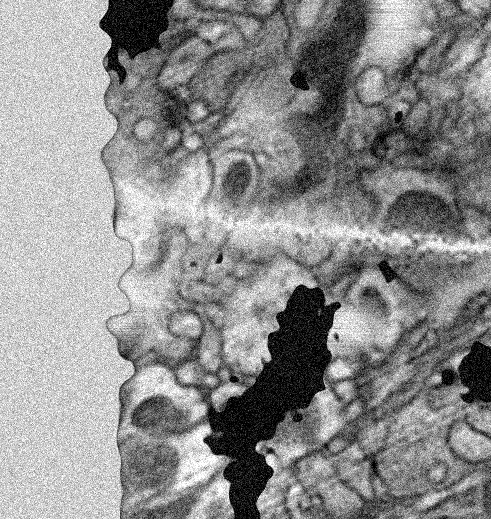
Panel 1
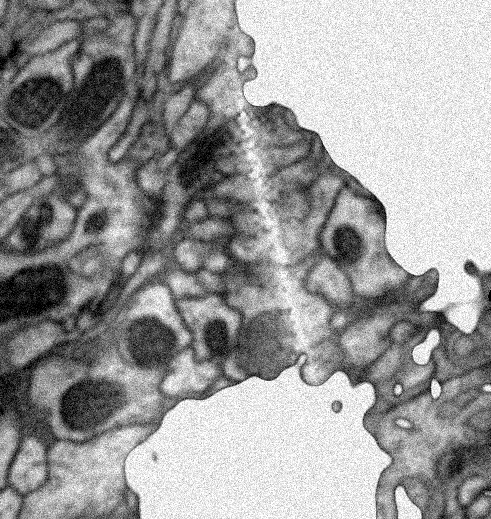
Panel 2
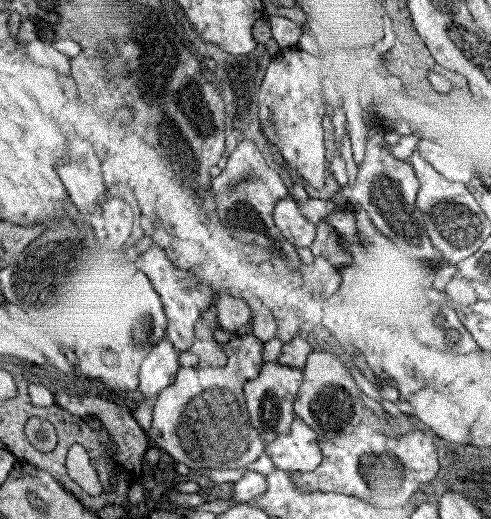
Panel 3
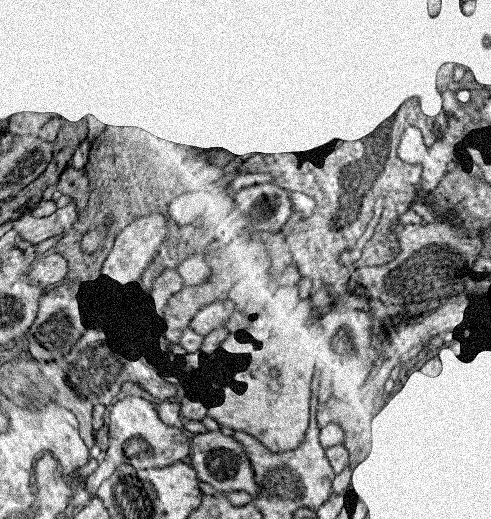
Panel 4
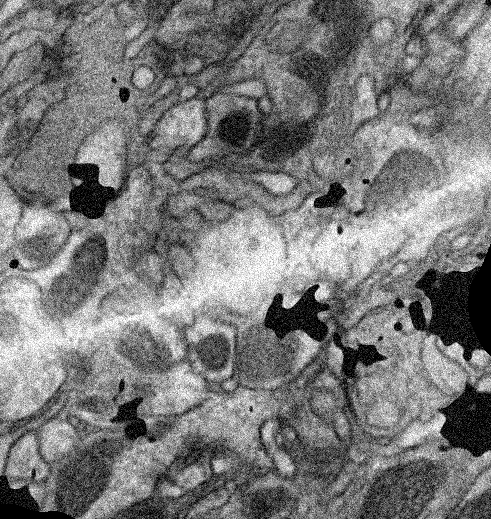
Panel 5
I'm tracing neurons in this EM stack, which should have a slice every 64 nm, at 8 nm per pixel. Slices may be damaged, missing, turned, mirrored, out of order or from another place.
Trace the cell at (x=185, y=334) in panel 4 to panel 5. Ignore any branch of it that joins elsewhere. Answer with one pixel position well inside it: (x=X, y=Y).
(x=172, y=229)

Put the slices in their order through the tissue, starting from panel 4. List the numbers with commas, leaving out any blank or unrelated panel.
4, 1, 5, 3, 2

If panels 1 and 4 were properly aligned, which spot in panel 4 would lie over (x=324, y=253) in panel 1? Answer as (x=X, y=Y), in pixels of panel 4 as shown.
(x=303, y=294)

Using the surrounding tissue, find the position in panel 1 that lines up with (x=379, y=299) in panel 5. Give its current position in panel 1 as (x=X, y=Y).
(x=408, y=376)

